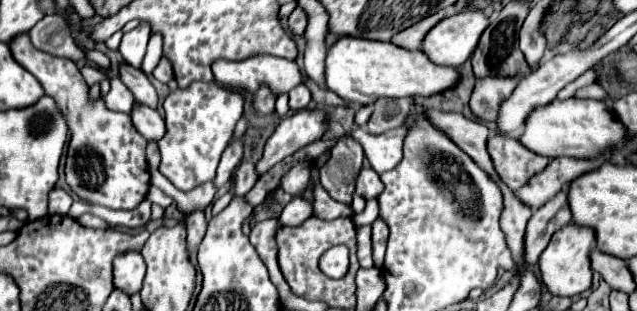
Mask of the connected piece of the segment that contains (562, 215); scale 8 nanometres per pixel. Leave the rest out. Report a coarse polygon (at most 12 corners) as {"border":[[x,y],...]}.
{"border":[[567,189],[533,213],[525,261],[537,265],[551,235],[571,223]]}

